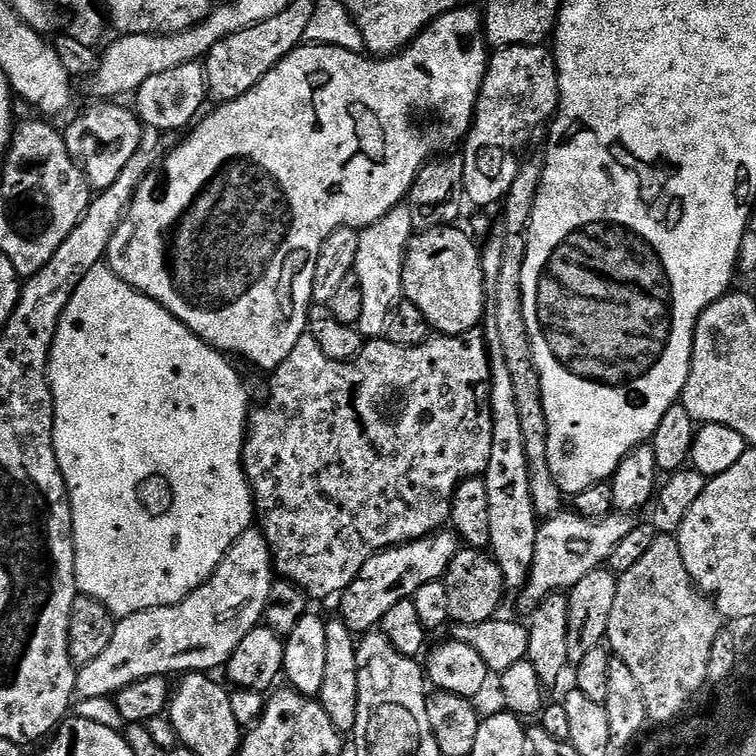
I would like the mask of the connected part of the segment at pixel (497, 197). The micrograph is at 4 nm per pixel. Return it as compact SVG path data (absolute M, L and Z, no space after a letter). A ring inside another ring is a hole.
M519 44L509 48L497 48L489 55L488 73L484 76L482 90L478 94L472 128L468 132L467 140L462 145L464 195L469 205L477 204L480 207L477 209L488 210L491 204L499 205L503 201L510 190L510 186L514 186L514 178L518 178L518 170L522 163L520 151L523 150L524 144L530 143L532 135L540 127L543 129L546 122L555 117L559 106L558 70L551 47L544 44Z

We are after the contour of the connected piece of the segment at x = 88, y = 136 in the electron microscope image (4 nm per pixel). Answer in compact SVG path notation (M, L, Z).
M96 102L69 126L64 136L66 150L74 163L79 164L84 179L93 193L114 186L118 174L126 170L126 162L145 143L146 129L131 107L123 108L120 102Z

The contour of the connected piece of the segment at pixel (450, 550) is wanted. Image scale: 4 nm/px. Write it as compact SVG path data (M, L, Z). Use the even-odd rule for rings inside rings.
M441 530L433 532L430 536L424 536L421 540L411 540L409 544L397 544L394 548L387 548L385 552L380 552L376 556L371 556L362 566L358 578L352 583L347 590L339 597L340 612L339 619L346 622L346 626L353 634L367 634L386 618L388 611L400 600L409 599L418 590L418 586L426 586L426 582L443 580L450 562L455 558L457 552L462 547L455 531Z

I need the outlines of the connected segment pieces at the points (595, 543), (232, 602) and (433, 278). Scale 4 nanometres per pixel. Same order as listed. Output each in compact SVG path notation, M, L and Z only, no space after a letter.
M562 510L556 516L547 517L540 524L538 538L534 542L534 562L530 566L528 583L522 589L528 606L538 605L550 595L567 593L578 586L590 570L605 567L618 542L630 534L633 523L633 517L628 514L589 518L575 510Z
M259 527L246 529L230 546L230 550L222 558L218 570L198 590L194 590L182 602L174 606L162 606L142 610L138 614L123 617L114 630L114 638L110 638L110 646L94 658L94 662L83 665L76 674L76 690L88 700L100 700L103 696L115 697L117 692L126 686L151 676L171 677L172 672L187 674L190 672L211 673L211 668L223 669L228 663L230 654L263 621L264 612L268 609L270 590L274 583L272 567L272 550Z
M460 226L416 232L412 241L408 243L408 252L404 256L403 299L414 302L414 306L418 306L418 310L422 310L429 329L441 336L461 336L467 332L475 332L481 327L480 319L484 316L486 285L480 261L481 249L478 247L477 241L465 229L464 232Z

